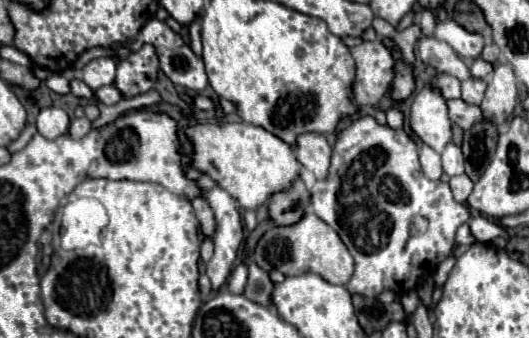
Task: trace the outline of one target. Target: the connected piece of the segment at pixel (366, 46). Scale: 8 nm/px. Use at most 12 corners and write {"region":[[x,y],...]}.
{"region":[[379,39],[351,47],[353,103],[375,107],[397,61]]}

